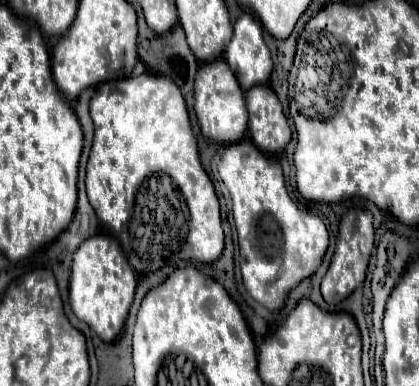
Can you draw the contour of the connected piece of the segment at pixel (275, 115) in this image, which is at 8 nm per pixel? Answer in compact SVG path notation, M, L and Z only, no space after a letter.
M256 85L256 89L250 89L246 93L246 107L250 113L248 129L252 143L266 155L280 153L290 141L290 127L282 103L270 85Z

